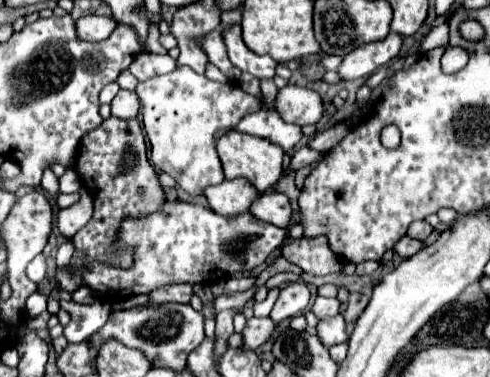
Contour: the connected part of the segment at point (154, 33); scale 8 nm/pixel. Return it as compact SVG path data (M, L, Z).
M152 24L147 40L147 47L151 52L158 54L167 54L168 51L159 43L160 31L158 26Z

